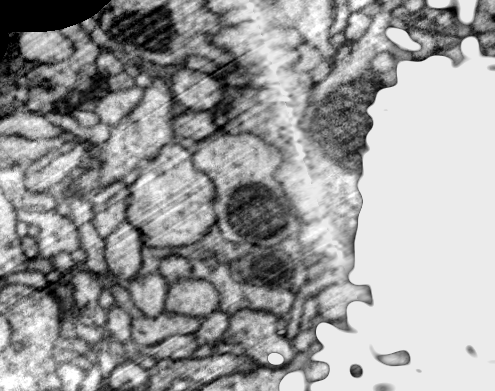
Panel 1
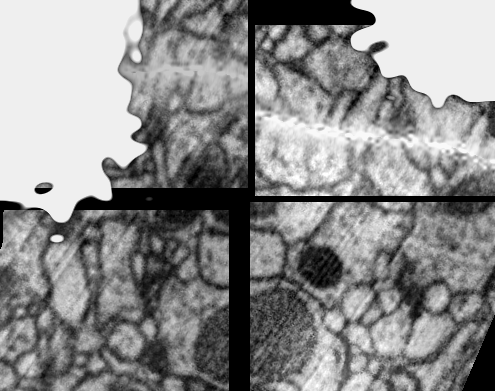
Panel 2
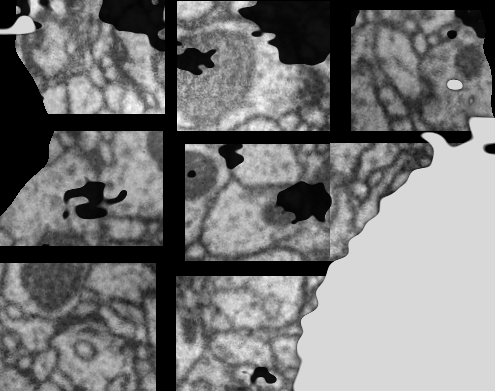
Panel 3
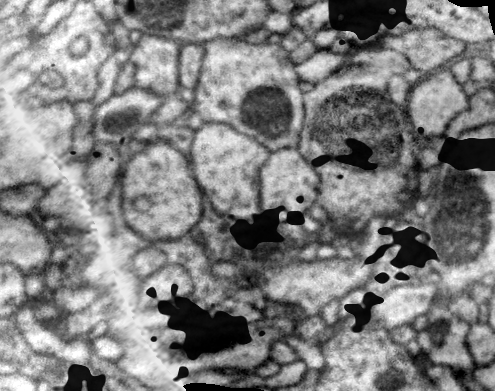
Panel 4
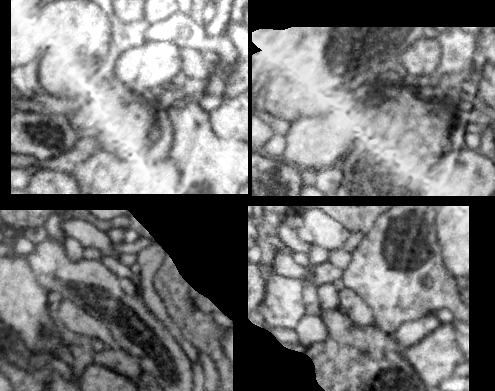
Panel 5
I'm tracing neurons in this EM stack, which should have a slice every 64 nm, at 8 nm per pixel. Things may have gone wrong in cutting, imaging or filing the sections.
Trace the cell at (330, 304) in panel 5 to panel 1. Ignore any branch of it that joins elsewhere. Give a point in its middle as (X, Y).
(287, 37)

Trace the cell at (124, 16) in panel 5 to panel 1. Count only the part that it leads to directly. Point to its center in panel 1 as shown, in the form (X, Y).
(174, 269)

